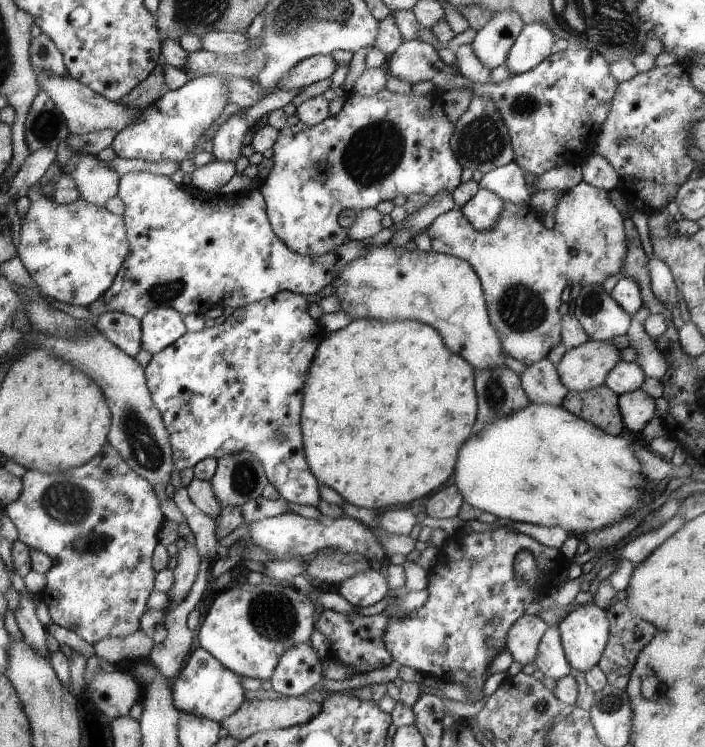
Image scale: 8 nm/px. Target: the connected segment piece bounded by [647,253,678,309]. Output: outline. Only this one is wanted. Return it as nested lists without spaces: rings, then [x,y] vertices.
[[[656,253],[647,260],[650,282],[656,298],[669,309],[678,305],[678,288],[670,268],[656,256]]]

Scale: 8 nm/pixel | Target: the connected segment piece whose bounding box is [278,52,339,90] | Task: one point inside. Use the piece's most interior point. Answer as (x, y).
(317, 67)

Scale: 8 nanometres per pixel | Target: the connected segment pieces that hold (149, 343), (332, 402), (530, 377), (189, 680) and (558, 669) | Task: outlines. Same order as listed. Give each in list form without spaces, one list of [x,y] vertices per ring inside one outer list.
[[[158,307],[141,319],[141,349],[156,354],[186,334],[184,315],[172,307]]]
[[[358,318],[345,328],[332,331],[321,342],[321,347],[316,350],[312,366],[308,370],[308,378],[304,384],[304,400],[300,426],[302,436],[306,436],[306,456],[310,456],[309,468],[314,468],[314,476],[322,480],[322,486],[328,486],[336,490],[344,500],[360,508],[388,508],[398,504],[410,504],[418,502],[418,498],[425,498],[426,494],[434,492],[438,486],[442,486],[454,472],[456,454],[462,442],[473,434],[473,428],[477,422],[477,382],[476,370],[473,365],[462,360],[458,354],[452,354],[450,348],[446,348],[445,340],[436,328],[430,324],[424,324],[418,320],[396,320],[396,322],[384,322],[376,318]]]
[[[548,360],[526,366],[521,375],[521,384],[530,402],[536,404],[560,406],[569,391],[560,380],[556,366]]]
[[[198,647],[190,654],[186,666],[177,676],[173,691],[173,701],[177,710],[192,712],[192,714],[198,714],[202,718],[221,723],[222,720],[233,715],[245,702],[244,692],[246,692],[246,689],[242,686],[240,676],[226,668],[213,653],[209,653],[205,648]]]
[[[550,626],[544,632],[533,664],[543,672],[544,676],[550,676],[556,681],[571,674],[573,667],[565,653],[565,647],[561,641],[561,630],[558,626]]]

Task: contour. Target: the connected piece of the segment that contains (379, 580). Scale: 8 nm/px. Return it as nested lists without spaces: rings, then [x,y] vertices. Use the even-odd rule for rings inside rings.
[[[373,568],[347,578],[338,588],[343,598],[356,608],[364,608],[380,602],[389,590],[383,570],[377,571]]]

